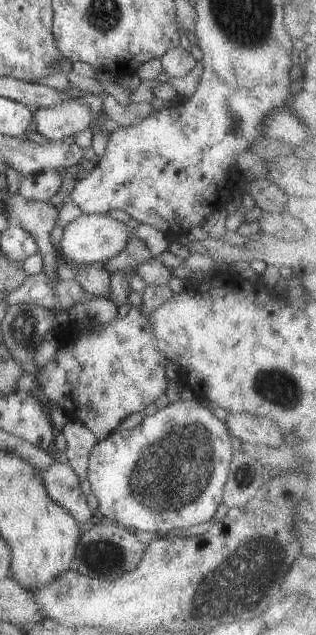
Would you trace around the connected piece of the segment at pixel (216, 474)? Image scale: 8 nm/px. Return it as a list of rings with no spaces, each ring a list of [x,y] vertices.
[[[194,397],[191,400],[178,399],[173,403],[169,403],[165,408],[157,409],[151,415],[147,415],[139,424],[131,429],[123,429],[109,433],[103,440],[96,441],[91,447],[88,456],[88,465],[86,468],[86,479],[90,484],[90,498],[95,501],[95,507],[98,508],[102,516],[115,520],[115,523],[126,529],[147,530],[147,532],[157,533],[158,531],[167,531],[175,528],[186,528],[207,522],[213,516],[215,508],[222,502],[222,486],[225,482],[228,466],[233,456],[232,447],[229,444],[228,428],[224,422],[219,421],[210,411],[208,407],[201,405],[200,400]]]

